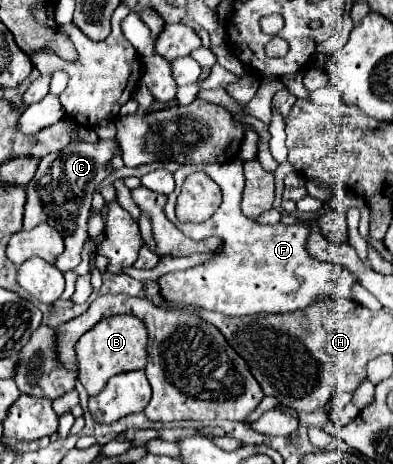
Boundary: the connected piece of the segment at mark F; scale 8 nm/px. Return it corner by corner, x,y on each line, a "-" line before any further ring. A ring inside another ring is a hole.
228,162
228,164
204,164
204,166
180,166
174,172
176,188
168,196
168,202
164,206
166,218
182,230
188,238
206,238
206,236
220,236
224,238
222,252
218,258
184,270
184,272
172,272
164,274
158,284
160,292
166,300
180,300
188,304
198,304
206,310
214,310
226,316
250,316
250,314
284,314
294,312
310,306
312,302
320,298
340,298
340,300
354,300
352,286
358,282
358,278
340,264
326,264
316,262
310,258
310,254
304,250
304,238
308,238
306,226
262,226
254,220
246,218
240,210
240,192
244,190
244,170
242,162
-
192,172
206,172
224,192
224,200
218,208
218,212
208,218
202,224
182,224
178,222
174,214
176,196
180,194
180,186
186,176

